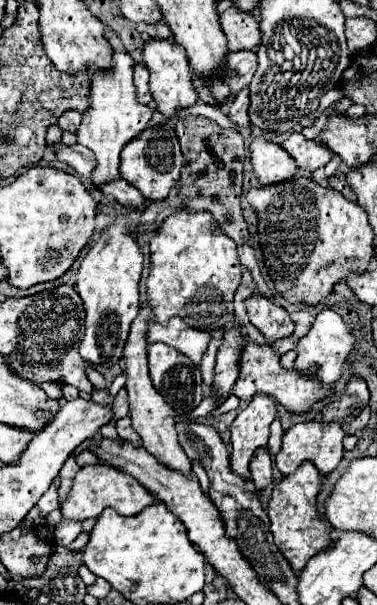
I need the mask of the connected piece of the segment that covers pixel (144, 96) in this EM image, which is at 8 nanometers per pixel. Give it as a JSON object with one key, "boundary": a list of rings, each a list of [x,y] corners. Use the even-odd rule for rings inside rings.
{"boundary":[[[135,63],[135,69],[133,69],[133,81],[135,81],[135,89],[137,89],[137,97],[139,101],[143,101],[143,105],[151,105],[153,97],[151,97],[151,91],[149,91],[149,73],[147,73],[147,67],[143,63]]]}

